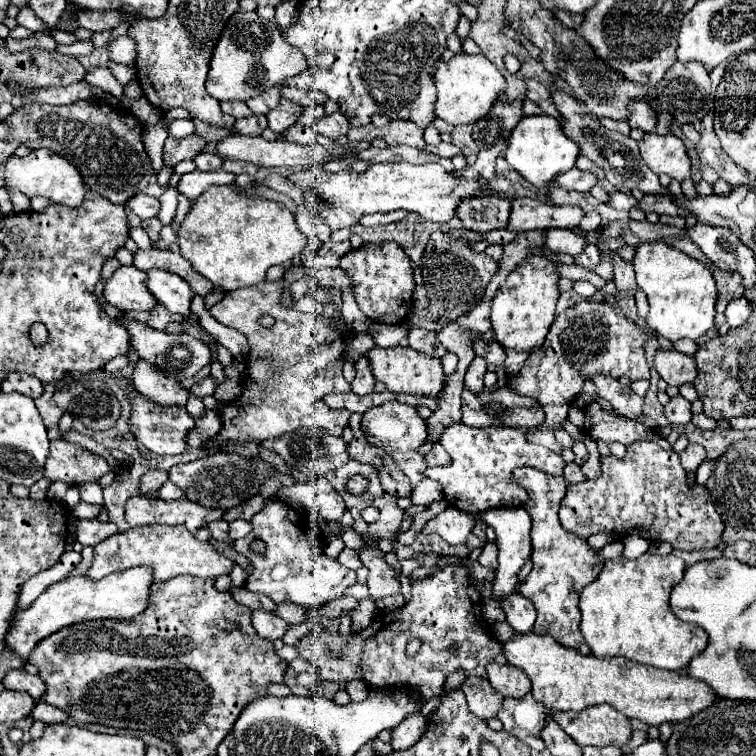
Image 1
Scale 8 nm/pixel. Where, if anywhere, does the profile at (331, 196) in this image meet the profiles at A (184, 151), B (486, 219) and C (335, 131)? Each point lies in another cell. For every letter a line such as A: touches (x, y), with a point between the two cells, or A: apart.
A: apart
B: touches (463, 198)
C: apart

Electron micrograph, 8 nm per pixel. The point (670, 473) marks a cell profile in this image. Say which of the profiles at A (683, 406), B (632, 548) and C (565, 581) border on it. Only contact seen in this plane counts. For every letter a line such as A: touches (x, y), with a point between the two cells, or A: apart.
A: apart
B: touches (637, 535)
C: touches (561, 523)

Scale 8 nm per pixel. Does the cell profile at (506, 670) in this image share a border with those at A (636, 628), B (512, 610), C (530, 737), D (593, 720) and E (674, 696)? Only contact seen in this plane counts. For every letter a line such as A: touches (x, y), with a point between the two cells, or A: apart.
A: apart
B: apart
C: touches (516, 697)
D: apart
E: touches (521, 671)

